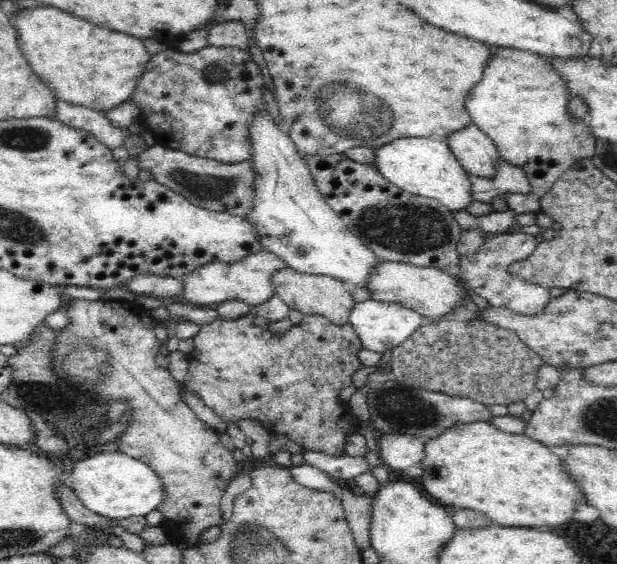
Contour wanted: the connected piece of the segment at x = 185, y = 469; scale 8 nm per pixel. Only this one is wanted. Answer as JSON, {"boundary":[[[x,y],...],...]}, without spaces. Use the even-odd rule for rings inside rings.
{"boundary":[[[72,298],[72,299],[69,299],[69,301],[67,302],[67,304],[66,304],[65,308],[63,308],[63,310],[65,311],[65,314],[67,314],[67,316],[69,317],[69,320],[71,322],[69,322],[69,326],[67,326],[67,328],[65,328],[65,330],[61,330],[61,332],[57,333],[57,336],[56,336],[56,339],[55,339],[55,342],[54,342],[54,345],[52,348],[52,354],[51,354],[52,355],[52,370],[54,370],[54,373],[57,376],[60,376],[61,378],[63,378],[63,380],[66,380],[67,384],[79,384],[79,386],[75,386],[75,387],[80,387],[82,390],[89,390],[89,392],[97,392],[97,396],[99,396],[99,398],[97,398],[97,402],[107,402],[107,404],[113,404],[113,402],[119,402],[120,400],[127,401],[127,409],[126,410],[131,410],[131,412],[129,412],[129,414],[131,414],[131,420],[129,420],[127,427],[119,435],[119,438],[117,440],[117,450],[119,452],[122,452],[123,454],[126,454],[127,456],[132,456],[133,458],[136,458],[137,460],[140,460],[141,462],[148,464],[153,469],[153,472],[156,472],[160,476],[161,482],[163,483],[164,492],[166,492],[166,493],[164,494],[164,501],[161,501],[157,505],[156,509],[159,510],[159,512],[161,512],[161,514],[163,514],[164,523],[161,526],[163,526],[166,529],[169,536],[172,538],[172,542],[174,544],[177,544],[180,541],[185,541],[187,543],[190,543],[191,545],[198,544],[200,542],[199,534],[201,534],[201,532],[203,532],[206,528],[211,528],[211,526],[220,526],[223,522],[222,518],[221,518],[221,510],[219,509],[220,500],[221,500],[221,497],[223,496],[223,493],[225,492],[225,489],[227,488],[229,482],[231,482],[232,478],[236,478],[236,476],[238,475],[236,473],[238,462],[235,461],[235,459],[233,458],[233,451],[227,449],[219,441],[219,440],[221,440],[220,432],[218,432],[214,428],[211,428],[206,422],[199,420],[197,418],[197,415],[190,409],[190,406],[187,406],[187,403],[182,399],[181,388],[179,388],[179,384],[171,376],[171,373],[167,369],[163,369],[155,363],[155,356],[157,356],[157,354],[159,352],[164,351],[164,343],[157,339],[155,328],[157,328],[158,322],[153,318],[153,316],[151,315],[151,313],[148,309],[141,306],[140,304],[135,303],[133,300],[131,300],[131,301],[127,301],[127,300],[97,301],[97,300],[95,300],[93,302],[91,300],[80,300],[79,298]]]}

